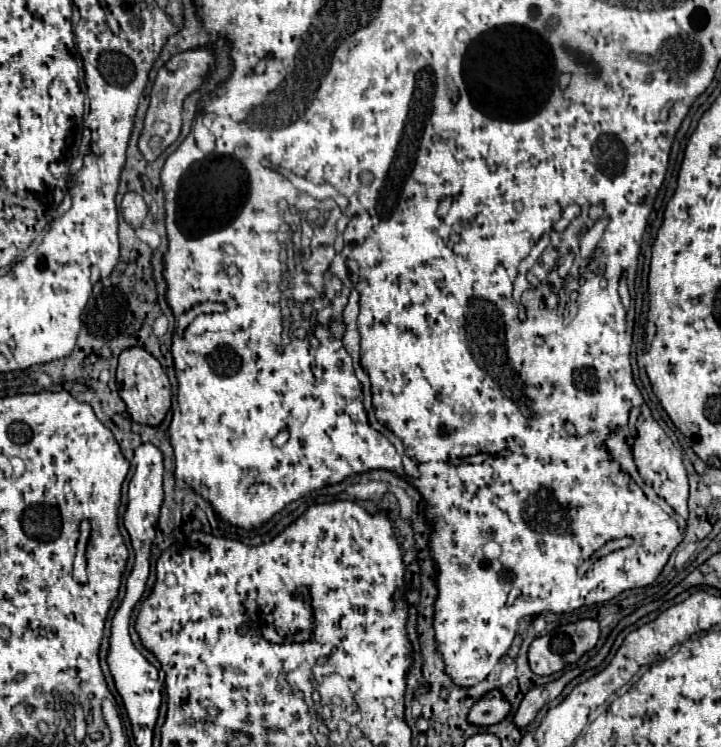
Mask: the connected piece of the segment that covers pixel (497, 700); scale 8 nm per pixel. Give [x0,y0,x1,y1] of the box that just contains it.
[467,690,511,726]

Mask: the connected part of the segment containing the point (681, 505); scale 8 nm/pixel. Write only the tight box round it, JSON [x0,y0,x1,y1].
[629,388,689,518]

